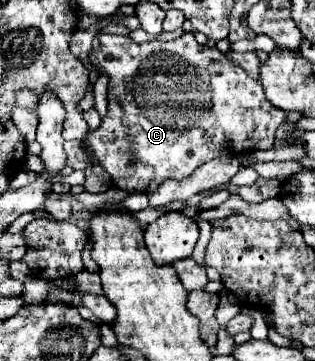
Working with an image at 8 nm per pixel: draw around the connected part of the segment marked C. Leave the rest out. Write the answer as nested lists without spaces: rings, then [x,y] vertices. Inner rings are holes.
[[[184,32],[182,36],[178,36],[176,40],[170,42],[160,42],[160,40],[150,40],[144,44],[136,44],[126,36],[114,36],[114,34],[102,34],[100,36],[100,52],[90,54],[90,62],[100,70],[106,72],[110,82],[108,82],[108,114],[102,118],[102,124],[88,134],[88,142],[96,154],[96,158],[100,160],[102,168],[112,176],[114,186],[128,190],[128,192],[154,192],[164,180],[174,178],[174,180],[182,180],[186,176],[190,176],[198,166],[202,166],[208,160],[214,160],[218,156],[226,156],[226,154],[244,154],[244,152],[252,152],[252,150],[270,150],[274,148],[274,134],[278,130],[278,126],[286,120],[286,114],[282,110],[272,108],[266,98],[264,92],[260,90],[260,82],[252,80],[238,64],[230,62],[228,56],[224,56],[218,48],[210,48],[206,44],[198,44],[192,32]],[[198,92],[212,92],[212,98],[202,98],[202,94]]]

